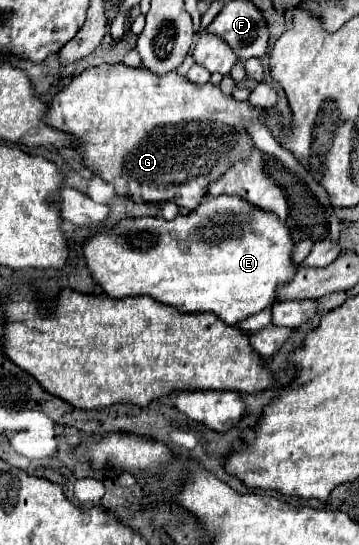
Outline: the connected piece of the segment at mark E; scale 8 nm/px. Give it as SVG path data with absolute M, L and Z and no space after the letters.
M212 197L194 213L178 215L172 221L162 217L124 217L114 227L102 229L84 239L84 257L90 277L108 297L150 295L158 303L172 305L182 313L214 313L228 325L268 309L276 303L276 287L296 273L290 261L292 235L276 215L264 213L240 197Z

